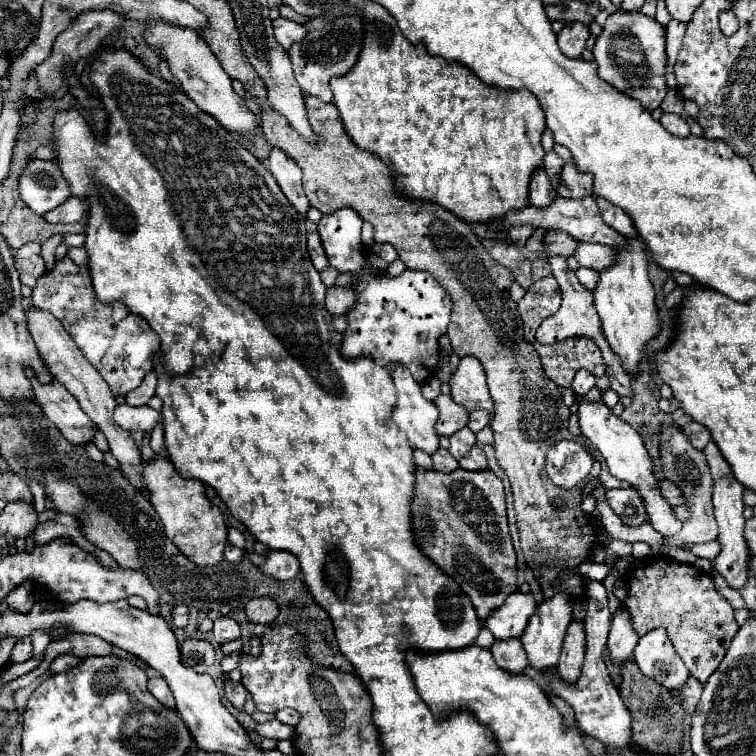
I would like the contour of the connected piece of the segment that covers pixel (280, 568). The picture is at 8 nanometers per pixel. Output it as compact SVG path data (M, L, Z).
M269 552L265 564L259 566L267 576L275 578L275 580L293 580L299 574L299 562L293 554L289 552Z

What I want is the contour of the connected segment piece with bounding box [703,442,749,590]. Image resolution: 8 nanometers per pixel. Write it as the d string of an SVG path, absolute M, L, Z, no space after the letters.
M709 442L703 450L705 458L707 458L707 464L709 464L709 470L711 470L711 478L713 478L713 508L715 508L715 518L717 518L717 524L719 524L719 540L723 544L723 550L721 554L713 560L713 568L729 582L731 588L735 590L741 590L747 582L747 560L749 560L749 554L747 554L747 544L745 544L745 538L743 538L743 526L745 526L745 518L743 518L743 484L739 484L729 468L729 464L723 460L723 456L719 454L717 446L713 442Z

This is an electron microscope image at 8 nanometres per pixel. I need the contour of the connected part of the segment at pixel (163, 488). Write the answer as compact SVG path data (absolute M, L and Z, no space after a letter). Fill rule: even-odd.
M157 452L151 460L143 458L143 484L149 492L149 500L155 512L165 526L167 538L197 566L219 564L227 544L227 526L221 510L205 496L205 486L199 480L179 478L177 470L171 466L163 452Z

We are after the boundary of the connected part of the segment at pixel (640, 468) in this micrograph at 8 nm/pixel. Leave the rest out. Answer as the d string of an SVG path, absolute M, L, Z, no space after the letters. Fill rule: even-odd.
M579 402L579 412L577 414L579 414L579 424L581 424L583 436L589 438L591 444L601 452L601 456L605 458L605 462L609 466L609 472L615 478L629 482L631 488L635 488L639 492L639 496L641 496L641 500L645 504L645 510L647 510L651 526L661 536L677 534L681 530L683 522L677 520L677 516L673 514L673 506L663 498L663 494L659 490L659 480L657 480L655 470L653 470L653 460L651 460L641 436L627 422L623 422L617 416L613 416L607 406Z

